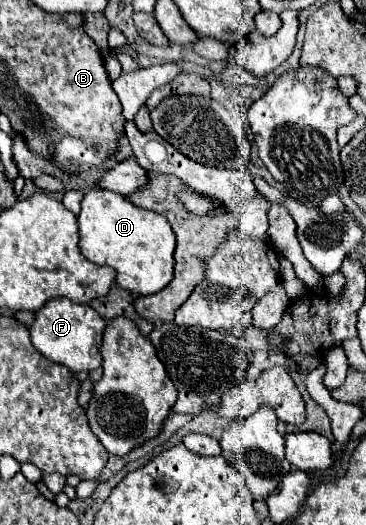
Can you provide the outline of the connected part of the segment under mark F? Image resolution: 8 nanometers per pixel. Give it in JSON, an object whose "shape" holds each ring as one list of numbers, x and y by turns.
{"shape":[[53,298,35,314,29,332,33,346,47,356,47,360,61,364,71,372,89,372,101,366,99,346,105,326,105,320,91,306,79,306,67,298]]}

